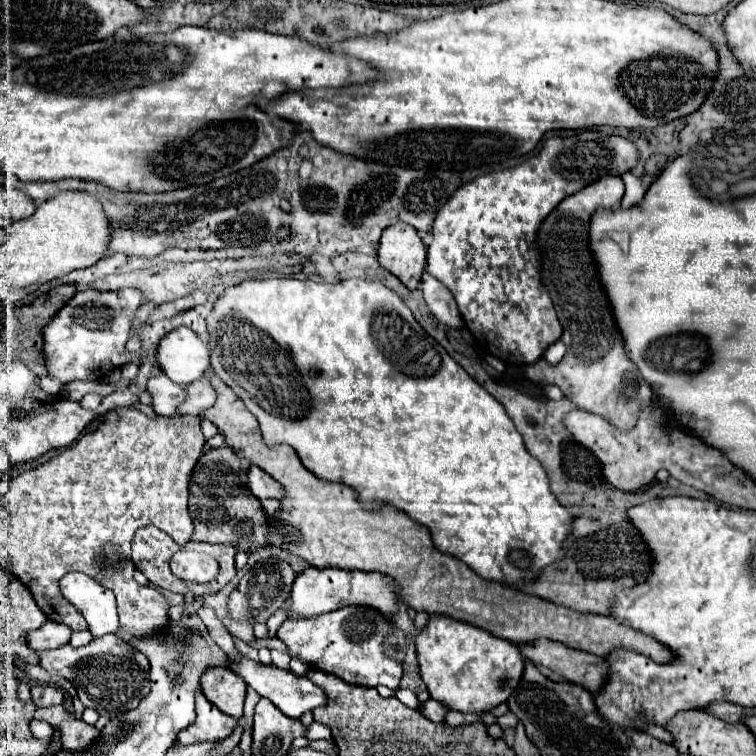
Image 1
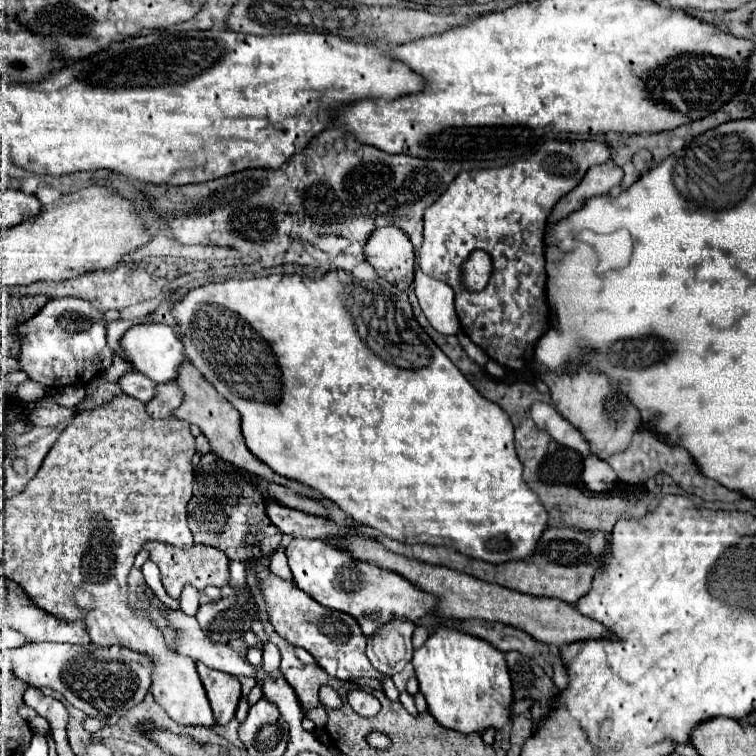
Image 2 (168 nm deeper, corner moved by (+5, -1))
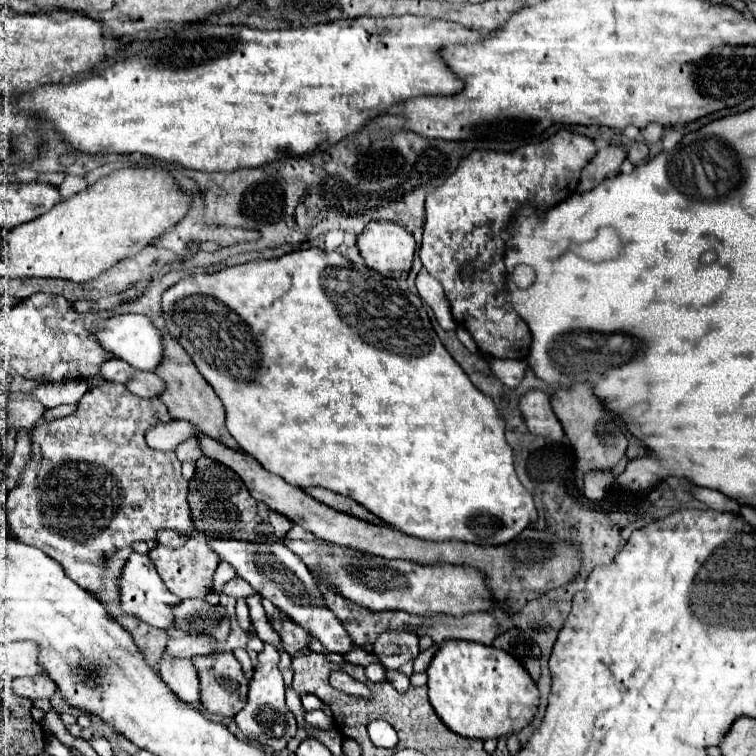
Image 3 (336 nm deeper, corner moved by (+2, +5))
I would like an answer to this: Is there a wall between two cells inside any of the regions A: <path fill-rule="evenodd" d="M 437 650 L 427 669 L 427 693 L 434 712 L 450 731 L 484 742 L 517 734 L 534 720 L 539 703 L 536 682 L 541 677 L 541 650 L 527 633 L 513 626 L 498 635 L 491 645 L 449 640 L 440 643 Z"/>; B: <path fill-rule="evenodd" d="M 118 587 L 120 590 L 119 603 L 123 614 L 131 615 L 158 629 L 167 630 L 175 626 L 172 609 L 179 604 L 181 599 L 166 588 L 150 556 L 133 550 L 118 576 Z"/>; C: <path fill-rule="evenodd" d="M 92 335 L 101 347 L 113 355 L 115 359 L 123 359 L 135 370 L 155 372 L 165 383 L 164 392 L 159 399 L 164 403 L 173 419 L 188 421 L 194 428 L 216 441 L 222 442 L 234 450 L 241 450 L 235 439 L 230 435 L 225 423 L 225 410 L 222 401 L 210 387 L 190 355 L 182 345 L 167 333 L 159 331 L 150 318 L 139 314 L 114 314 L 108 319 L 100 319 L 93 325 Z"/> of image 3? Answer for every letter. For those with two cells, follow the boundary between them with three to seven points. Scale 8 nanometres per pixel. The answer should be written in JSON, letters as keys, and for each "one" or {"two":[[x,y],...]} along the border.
{"A":{"two":[[490,646],[496,646],[509,652],[525,668],[535,682]]},"B":"one","C":{"two":[[161,331],[162,358],[155,371]]}}

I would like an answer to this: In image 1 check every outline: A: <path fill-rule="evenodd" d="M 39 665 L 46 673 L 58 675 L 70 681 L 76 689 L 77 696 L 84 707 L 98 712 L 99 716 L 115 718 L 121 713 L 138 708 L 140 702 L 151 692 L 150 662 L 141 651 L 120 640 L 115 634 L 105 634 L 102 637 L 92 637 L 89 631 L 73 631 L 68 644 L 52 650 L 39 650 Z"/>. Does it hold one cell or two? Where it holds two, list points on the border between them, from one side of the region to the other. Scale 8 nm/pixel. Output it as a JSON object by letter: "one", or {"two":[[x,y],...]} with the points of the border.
{"A":{"two":[[93,637],[85,645],[77,647],[72,646],[69,642]]}}

